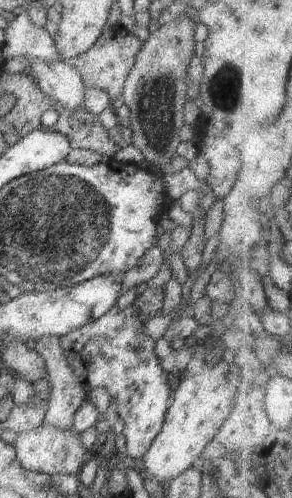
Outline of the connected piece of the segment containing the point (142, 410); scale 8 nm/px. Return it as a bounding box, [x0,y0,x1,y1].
[59,306,170,460]

